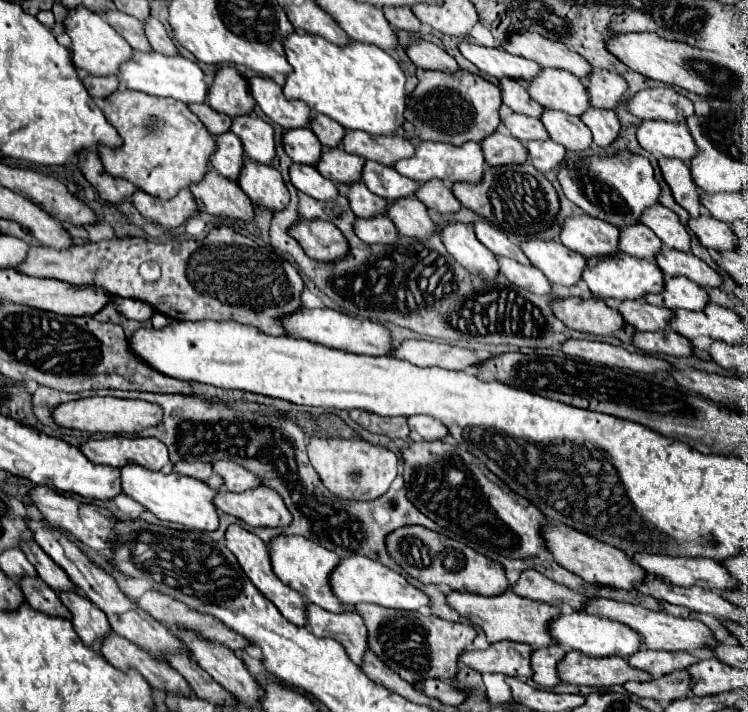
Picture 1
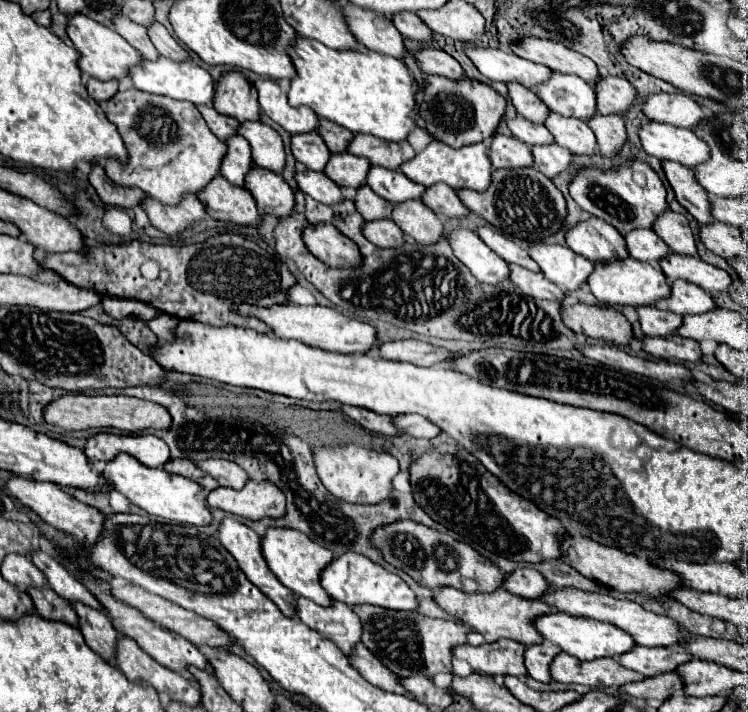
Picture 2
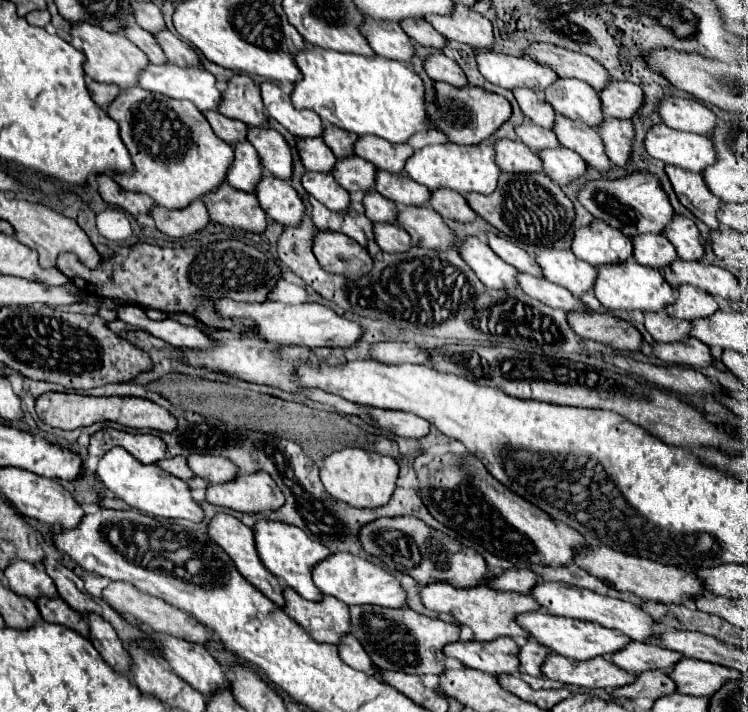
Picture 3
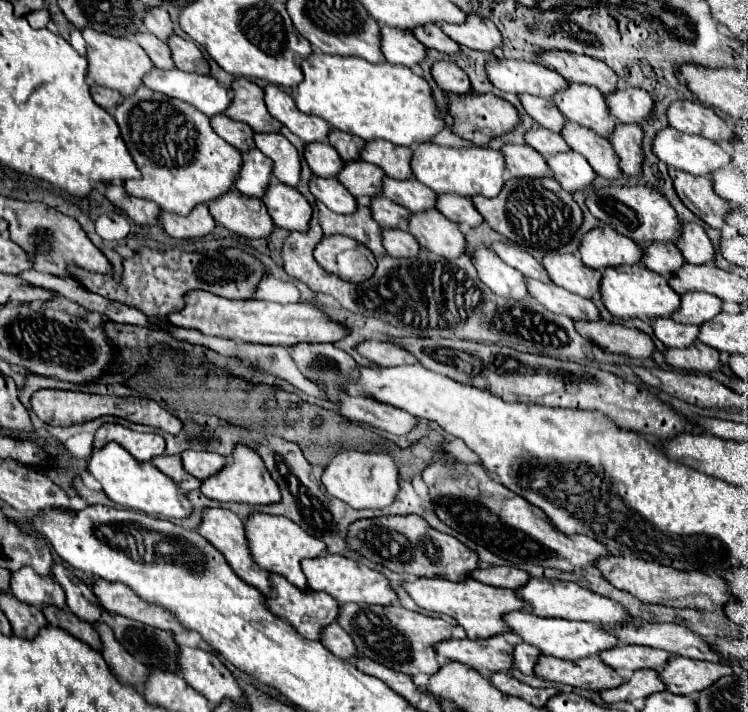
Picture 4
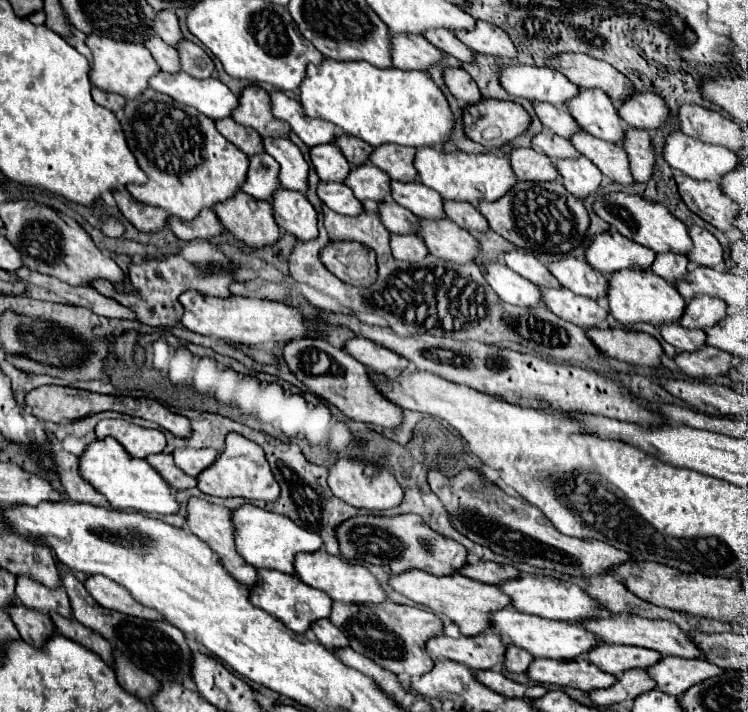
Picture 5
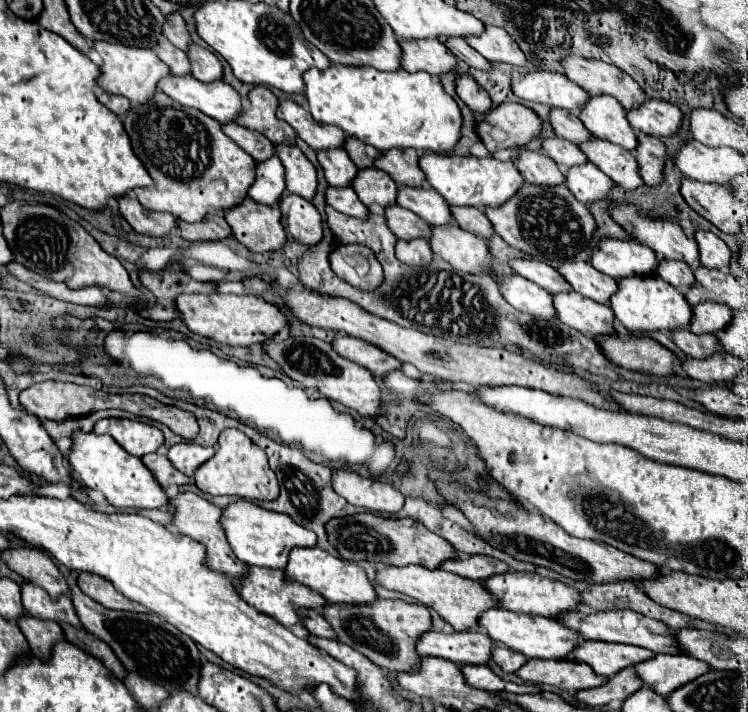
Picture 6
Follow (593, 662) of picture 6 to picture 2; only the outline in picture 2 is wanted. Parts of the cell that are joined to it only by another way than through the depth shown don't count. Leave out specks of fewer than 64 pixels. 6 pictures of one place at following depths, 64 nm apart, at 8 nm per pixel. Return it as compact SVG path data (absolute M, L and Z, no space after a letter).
M634 646L632 652L622 654L620 664L624 664L630 670L636 670L640 674L648 676L658 676L662 672L672 672L680 664L686 664L692 660L692 654L678 650L678 648L644 648L644 646Z

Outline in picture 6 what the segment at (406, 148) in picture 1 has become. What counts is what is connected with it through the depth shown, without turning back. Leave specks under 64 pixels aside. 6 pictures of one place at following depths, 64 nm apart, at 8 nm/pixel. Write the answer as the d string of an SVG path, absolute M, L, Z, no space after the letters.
M392 148L392 152L382 152L380 160L376 160L376 168L390 174L390 178L398 186L424 186L426 178L424 172L418 166L418 152L414 148L408 148L400 152L400 148Z

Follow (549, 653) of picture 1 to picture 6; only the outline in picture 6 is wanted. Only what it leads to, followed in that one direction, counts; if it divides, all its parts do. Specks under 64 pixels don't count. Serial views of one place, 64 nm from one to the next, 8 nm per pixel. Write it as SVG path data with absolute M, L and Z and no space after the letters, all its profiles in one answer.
M496 646L494 648L494 658L492 658L504 672L516 672L516 670L520 670L524 664L526 664L526 656L522 654L522 652L512 652L512 650L508 650L508 648L504 648L504 646Z

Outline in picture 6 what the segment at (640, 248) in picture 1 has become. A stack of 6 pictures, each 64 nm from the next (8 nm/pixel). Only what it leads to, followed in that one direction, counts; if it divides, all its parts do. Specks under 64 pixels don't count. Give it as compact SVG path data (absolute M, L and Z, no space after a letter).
M660 260L656 274L680 292L688 290L694 284L694 274L682 260Z

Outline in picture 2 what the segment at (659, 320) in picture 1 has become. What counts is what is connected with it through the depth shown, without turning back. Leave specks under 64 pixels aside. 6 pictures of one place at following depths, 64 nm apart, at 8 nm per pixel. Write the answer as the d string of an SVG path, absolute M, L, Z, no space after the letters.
M656 306L634 308L634 310L638 314L640 328L646 336L670 336L682 324L682 316L676 316L674 312L658 310Z

